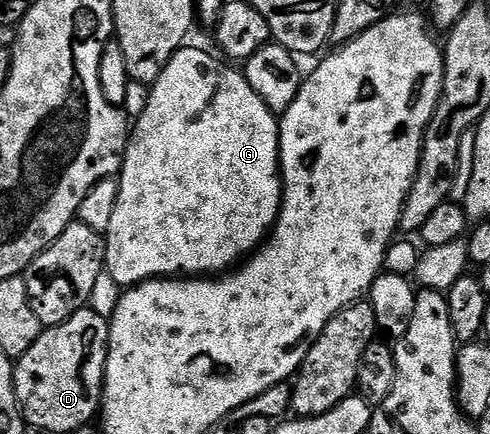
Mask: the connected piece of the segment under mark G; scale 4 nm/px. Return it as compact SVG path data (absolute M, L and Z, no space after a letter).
M180 48L173 54L165 70L161 70L155 83L150 85L145 110L130 129L127 153L123 156L123 166L117 177L119 193L116 196L112 221L105 233L105 271L120 286L134 286L156 278L203 278L208 274L222 274L238 265L248 254L254 253L275 227L275 220L279 217L279 203L283 200L279 166L279 120L276 113L269 111L265 102L257 98L257 90L249 86L246 75L240 69L239 72L235 69L238 67L219 60L214 60L209 53L202 52L199 48Z

